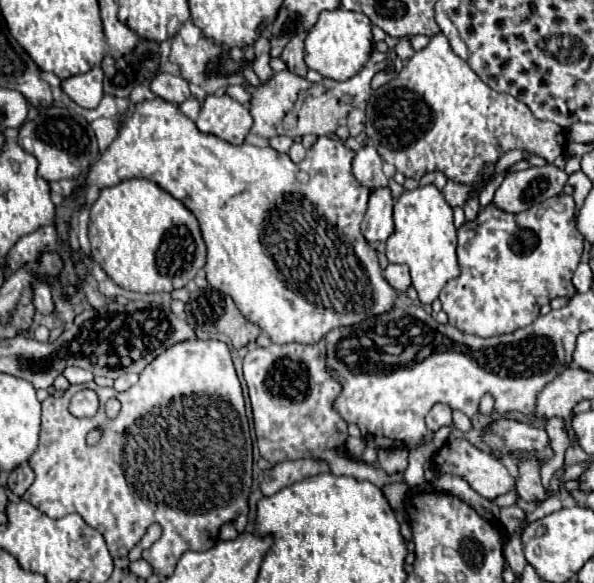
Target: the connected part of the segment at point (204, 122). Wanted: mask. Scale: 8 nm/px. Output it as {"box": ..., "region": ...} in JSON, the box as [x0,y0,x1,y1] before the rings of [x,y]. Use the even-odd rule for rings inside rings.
{"box":[195,94,253,144],"region":[[[213,94],[205,98],[195,124],[205,134],[213,134],[229,144],[243,144],[253,126],[253,118],[251,112],[231,96]]]}

